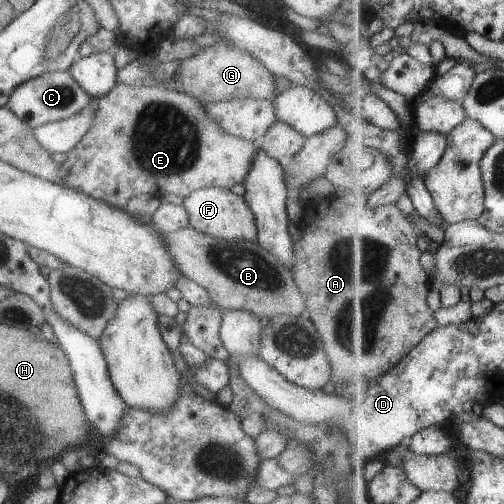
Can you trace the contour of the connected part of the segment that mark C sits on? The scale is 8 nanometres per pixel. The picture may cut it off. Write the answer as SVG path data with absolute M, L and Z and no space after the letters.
M57 71L31 78L19 84L17 88L13 88L5 107L19 120L23 120L27 126L36 128L49 122L57 122L69 116L75 116L89 102L91 102L91 97L75 82L68 71Z

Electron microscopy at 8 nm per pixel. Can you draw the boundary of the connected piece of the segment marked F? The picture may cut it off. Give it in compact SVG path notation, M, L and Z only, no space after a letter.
M218 187L201 188L185 196L180 203L188 215L188 227L227 241L248 241L255 243L255 222L253 214L241 196L232 194L229 189Z

